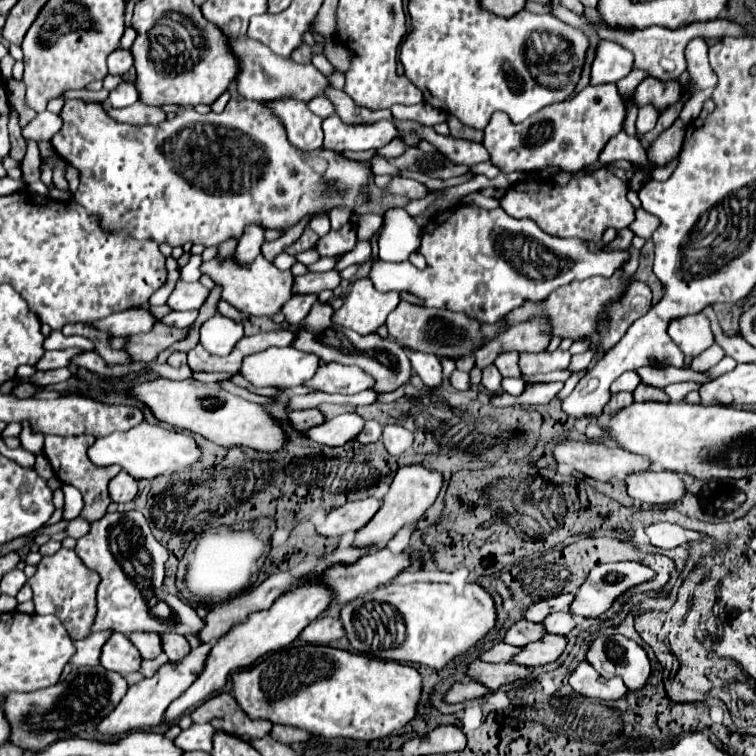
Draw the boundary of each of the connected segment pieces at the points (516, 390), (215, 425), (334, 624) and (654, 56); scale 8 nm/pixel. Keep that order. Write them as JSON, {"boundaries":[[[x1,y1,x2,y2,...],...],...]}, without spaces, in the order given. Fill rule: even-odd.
{"boundaries":[[[503,378,501,387,503,392,513,396,519,396,525,389,525,382,517,378]],[[159,377,135,385,129,395,135,401,143,403,155,415,157,421,177,429,185,429,189,433,203,435,205,439,223,447,245,445,257,451,277,451,287,439,281,429,281,423,271,419,261,405,223,391,219,383,199,383,195,379,171,381]],[[321,617,315,619,309,627,301,631,301,639,311,645,329,645,331,641,337,641,345,635,343,625,339,619,333,617]],[[715,19,715,21,705,21,705,23,693,23,693,25,687,25,687,27,681,27,681,29,665,29,665,27,647,27,647,29,599,27,597,35,601,39,619,43,621,47,629,49,635,55,635,67,637,69,649,71,655,79,673,81,673,79,679,79,679,75,687,69,683,51,685,51,685,45,691,39,703,37,703,35,717,35,717,39,745,37,745,35,749,35,749,31,739,23,733,23,733,21,727,21,727,19]]]}

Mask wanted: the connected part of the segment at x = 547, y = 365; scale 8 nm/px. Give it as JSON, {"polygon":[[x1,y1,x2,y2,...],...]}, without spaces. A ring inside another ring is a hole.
{"polygon":[[563,349,541,351,541,353,519,353,519,369,525,375,567,369,569,361,571,361,571,353]]}

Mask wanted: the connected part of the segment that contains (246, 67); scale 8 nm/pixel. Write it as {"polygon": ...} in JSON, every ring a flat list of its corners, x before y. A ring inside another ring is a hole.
{"polygon":[[243,37,237,41,231,41,233,51,239,57,239,65,241,71,237,75,237,91,241,97,251,99,251,101,259,101,259,103,269,103,273,99,301,99,301,101,309,101,317,95,323,93,327,85,327,79,321,71,317,71,311,63,309,65,299,65,293,59,285,59,275,55,273,51,269,51,269,47,265,47,263,43]]}

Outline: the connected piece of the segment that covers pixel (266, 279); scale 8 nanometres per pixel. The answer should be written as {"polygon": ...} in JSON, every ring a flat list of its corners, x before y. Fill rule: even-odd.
{"polygon":[[229,255,225,259,211,259,201,263,201,273,209,275,215,285,221,287,221,299,225,299,235,309,247,313,247,315,273,315,281,311,281,307,291,299,291,287,293,287,293,275,291,271,281,271,273,263,269,263,263,255,253,259,253,263,241,265,235,255]]}

